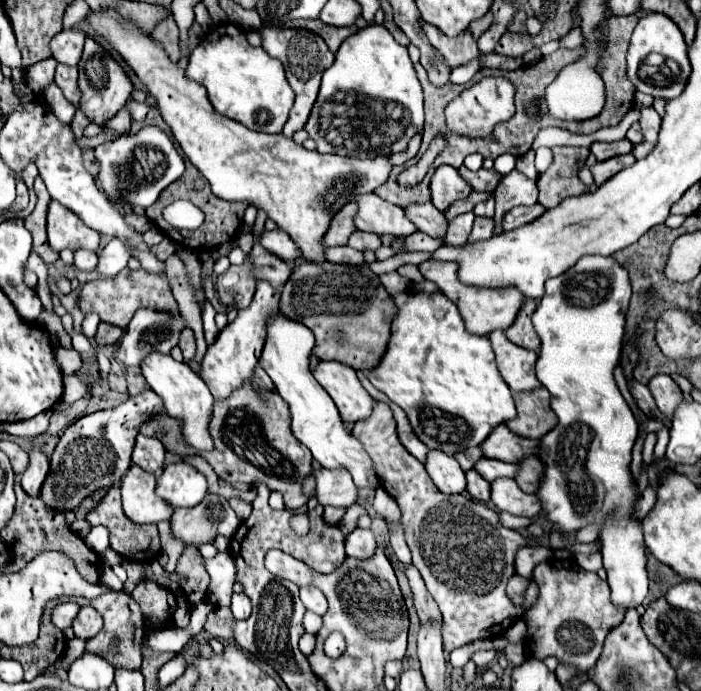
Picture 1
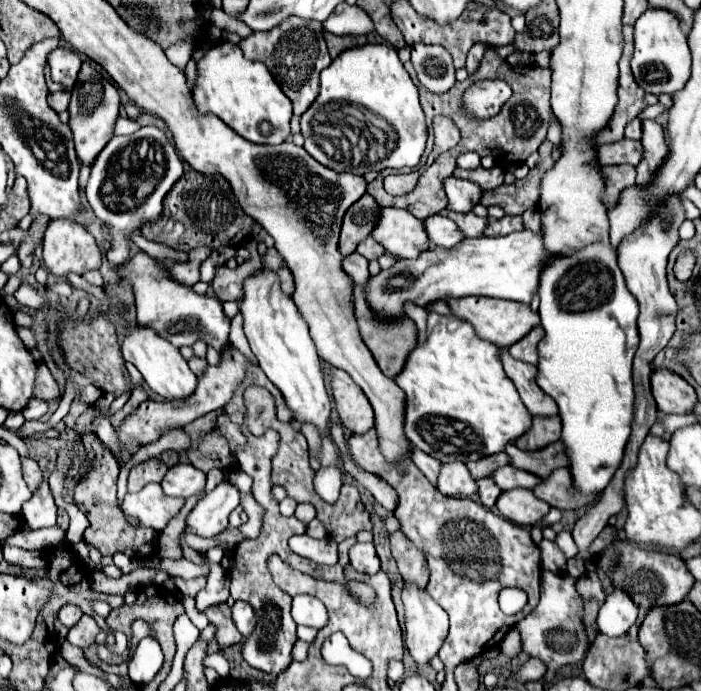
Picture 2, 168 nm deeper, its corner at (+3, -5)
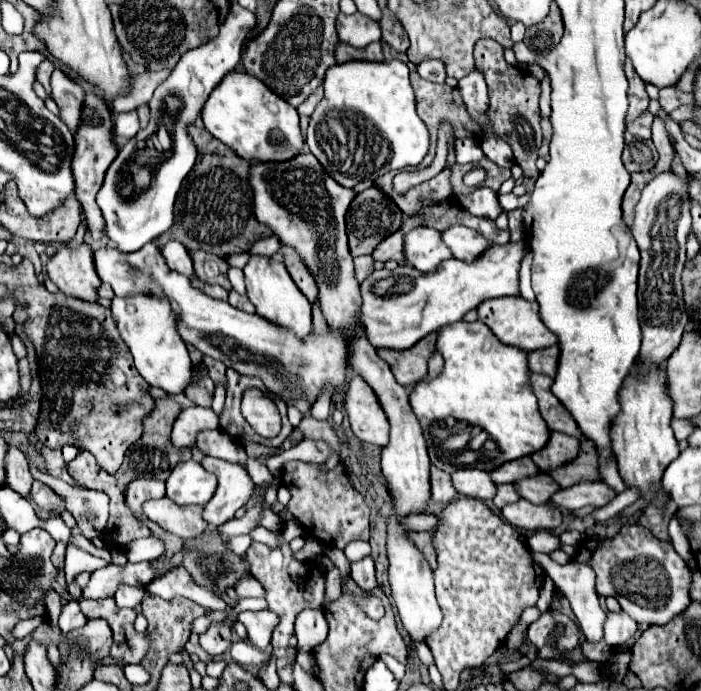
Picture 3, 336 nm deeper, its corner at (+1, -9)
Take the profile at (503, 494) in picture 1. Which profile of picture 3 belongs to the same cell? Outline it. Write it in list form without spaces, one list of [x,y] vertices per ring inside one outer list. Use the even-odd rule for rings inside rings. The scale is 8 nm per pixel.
[[[518,500],[502,508],[502,516],[508,524],[520,530],[554,530],[562,522],[562,514],[558,508],[550,504],[532,504],[528,500]]]

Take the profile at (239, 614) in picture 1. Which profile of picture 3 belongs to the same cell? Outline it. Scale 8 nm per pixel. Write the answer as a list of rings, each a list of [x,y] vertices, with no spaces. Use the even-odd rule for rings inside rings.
[[[270,610],[240,612],[238,620],[246,626],[250,644],[254,644],[258,650],[266,650],[270,646],[272,630],[278,624],[278,616],[274,616],[274,612],[270,612]]]

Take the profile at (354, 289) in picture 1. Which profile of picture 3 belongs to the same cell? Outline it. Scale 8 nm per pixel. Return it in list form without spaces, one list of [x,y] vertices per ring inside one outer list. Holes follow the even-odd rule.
[[[428,334],[408,350],[378,348],[378,356],[388,362],[394,378],[402,386],[416,384],[428,372],[428,358],[436,350],[436,334]]]

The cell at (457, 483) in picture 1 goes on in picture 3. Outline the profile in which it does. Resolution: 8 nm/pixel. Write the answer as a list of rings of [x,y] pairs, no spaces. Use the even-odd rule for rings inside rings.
[[[458,468],[452,472],[452,484],[460,496],[470,496],[478,500],[492,500],[496,484],[484,470],[478,468]]]

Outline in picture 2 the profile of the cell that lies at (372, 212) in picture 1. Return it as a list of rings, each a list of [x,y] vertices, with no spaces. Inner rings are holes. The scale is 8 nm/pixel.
[[[382,208],[372,238],[378,240],[394,258],[416,258],[430,248],[424,222],[414,218],[408,210]]]

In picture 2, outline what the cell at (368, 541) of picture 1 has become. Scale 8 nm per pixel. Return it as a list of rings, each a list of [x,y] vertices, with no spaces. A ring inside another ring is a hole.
[[[356,544],[352,546],[350,550],[350,564],[354,566],[356,572],[362,572],[362,574],[376,574],[380,570],[380,562],[378,562],[378,556],[376,556],[376,550],[374,550],[374,544]]]

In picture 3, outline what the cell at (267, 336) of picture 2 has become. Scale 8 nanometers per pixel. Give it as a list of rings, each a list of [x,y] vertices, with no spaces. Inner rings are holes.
[[[250,256],[248,264],[244,266],[244,278],[246,278],[246,294],[250,302],[256,306],[256,314],[264,320],[292,330],[298,338],[306,338],[312,328],[312,304],[298,292],[296,284],[292,282],[290,274],[286,272],[286,266],[282,262],[272,262],[266,256]]]

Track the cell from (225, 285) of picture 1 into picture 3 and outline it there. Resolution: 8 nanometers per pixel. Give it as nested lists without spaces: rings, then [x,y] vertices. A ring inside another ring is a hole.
[[[190,252],[192,260],[194,260],[194,270],[196,276],[206,282],[206,284],[220,284],[226,290],[232,290],[230,282],[228,282],[228,264],[224,258],[218,256],[210,256],[206,252]]]

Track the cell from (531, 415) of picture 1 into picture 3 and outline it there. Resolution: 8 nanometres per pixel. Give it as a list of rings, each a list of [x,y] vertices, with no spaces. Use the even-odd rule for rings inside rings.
[[[550,432],[550,440],[544,448],[534,452],[530,458],[540,470],[558,468],[558,464],[566,464],[566,460],[578,454],[578,438],[566,436],[562,432]]]

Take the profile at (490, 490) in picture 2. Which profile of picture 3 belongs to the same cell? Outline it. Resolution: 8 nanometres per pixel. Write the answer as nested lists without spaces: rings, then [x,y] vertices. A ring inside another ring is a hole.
[[[498,484],[496,488],[498,488],[498,492],[496,492],[494,500],[492,500],[496,508],[504,508],[506,504],[512,504],[512,502],[518,502],[520,500],[514,484]]]

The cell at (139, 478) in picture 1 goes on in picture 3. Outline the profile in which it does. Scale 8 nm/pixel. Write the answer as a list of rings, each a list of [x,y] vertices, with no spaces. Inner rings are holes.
[[[164,496],[144,502],[142,508],[150,520],[184,540],[196,538],[208,528],[208,524],[202,520],[202,506],[178,506]]]

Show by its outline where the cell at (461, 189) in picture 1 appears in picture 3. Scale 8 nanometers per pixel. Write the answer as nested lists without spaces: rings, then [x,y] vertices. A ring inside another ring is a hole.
[[[476,188],[474,192],[470,192],[466,196],[464,194],[456,196],[456,200],[466,212],[480,216],[480,218],[496,220],[498,214],[502,212],[502,208],[498,204],[498,194],[490,188]]]

